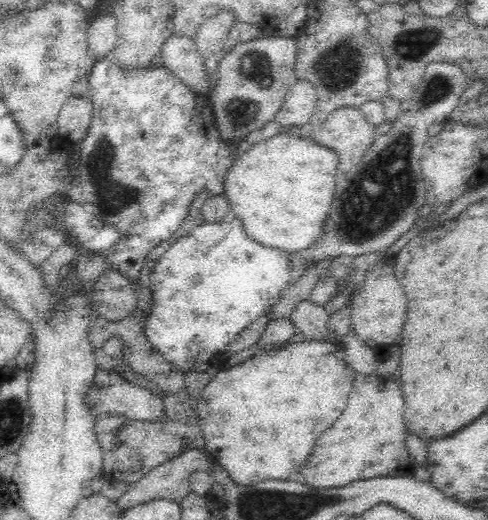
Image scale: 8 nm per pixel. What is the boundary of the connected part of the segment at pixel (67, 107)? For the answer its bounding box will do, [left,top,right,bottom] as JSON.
[57,96,93,142]

